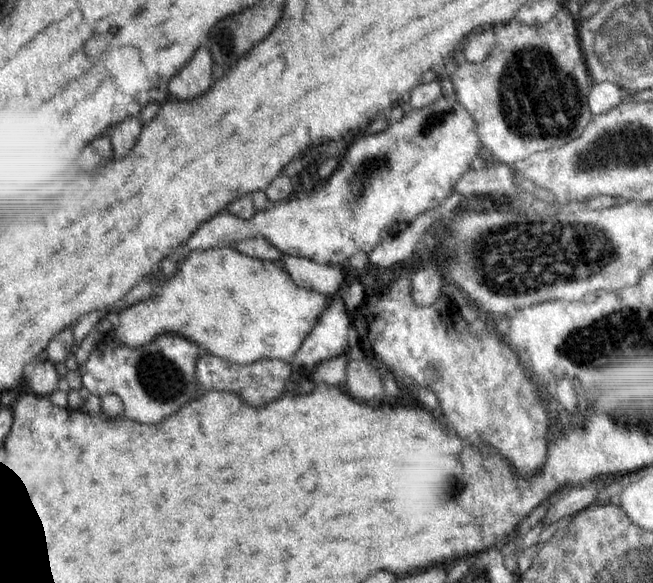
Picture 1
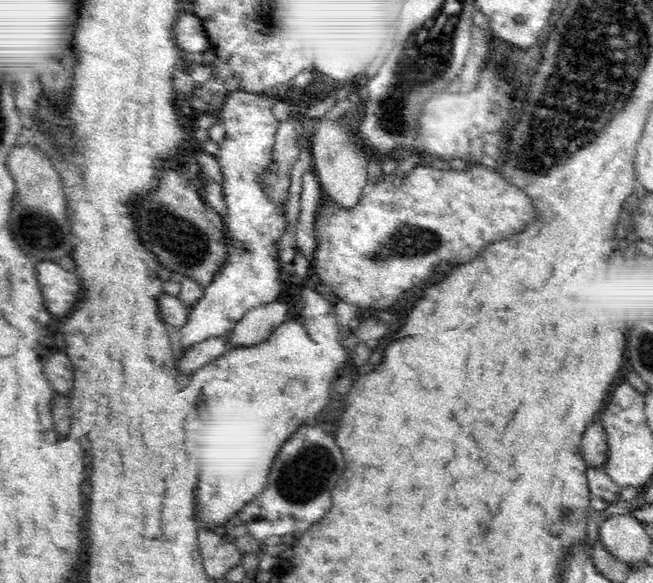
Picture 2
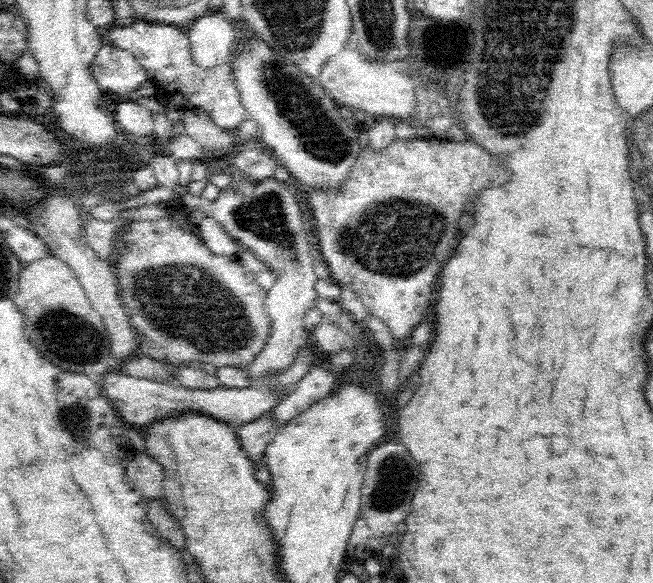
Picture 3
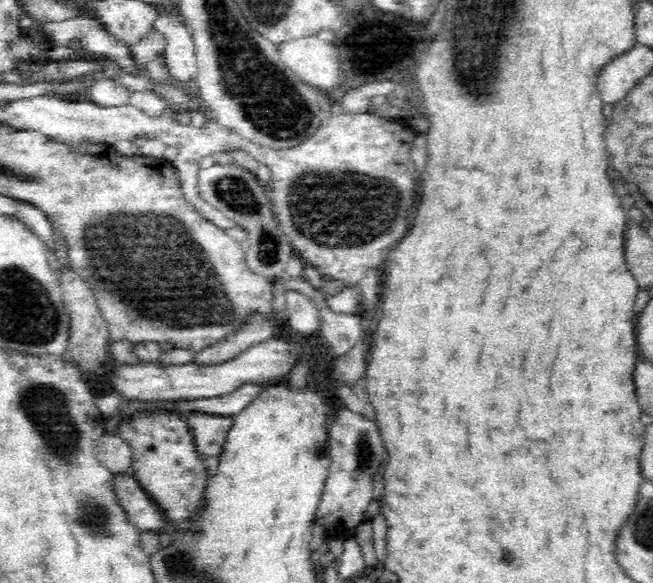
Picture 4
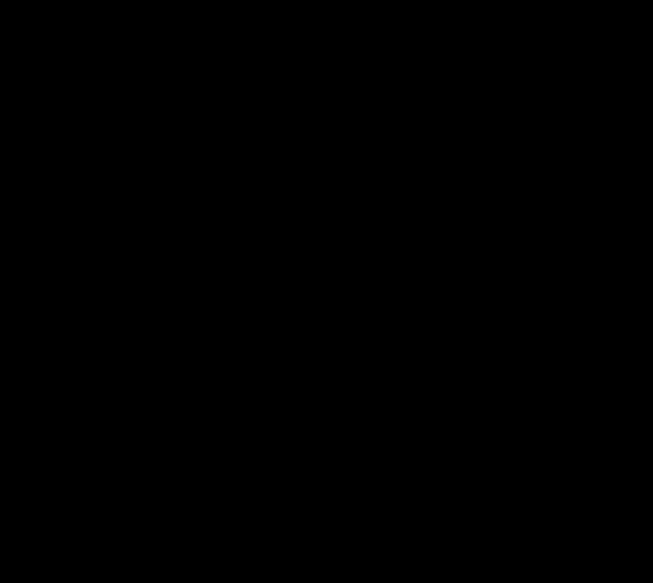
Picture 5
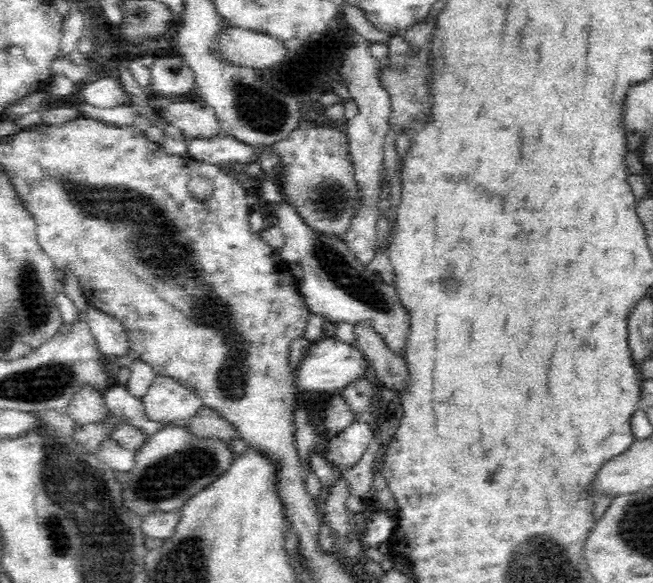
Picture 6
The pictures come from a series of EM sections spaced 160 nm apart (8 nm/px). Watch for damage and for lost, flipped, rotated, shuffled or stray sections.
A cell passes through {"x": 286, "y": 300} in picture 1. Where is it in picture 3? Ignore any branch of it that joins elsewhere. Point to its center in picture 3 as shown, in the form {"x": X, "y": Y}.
{"x": 319, "y": 466}

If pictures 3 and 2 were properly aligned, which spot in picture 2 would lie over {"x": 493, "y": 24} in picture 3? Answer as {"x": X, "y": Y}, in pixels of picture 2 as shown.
{"x": 544, "y": 69}

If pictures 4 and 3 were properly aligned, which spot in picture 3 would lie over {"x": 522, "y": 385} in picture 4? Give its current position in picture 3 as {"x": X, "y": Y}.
{"x": 549, "y": 414}

